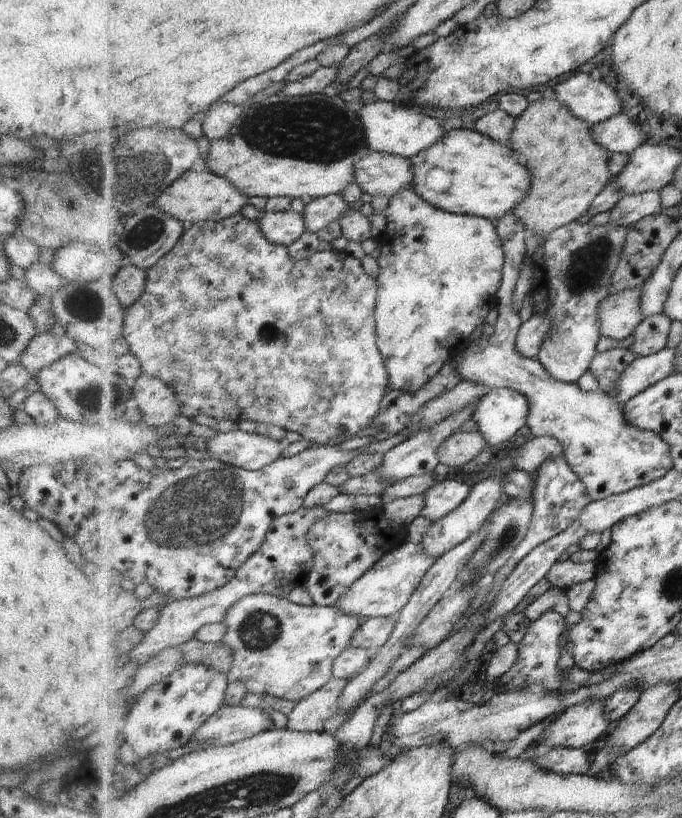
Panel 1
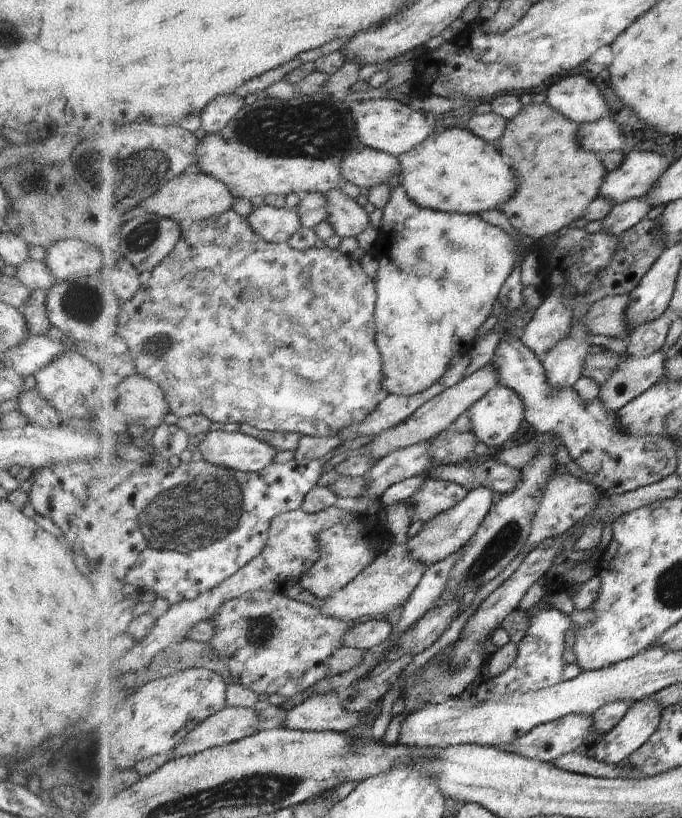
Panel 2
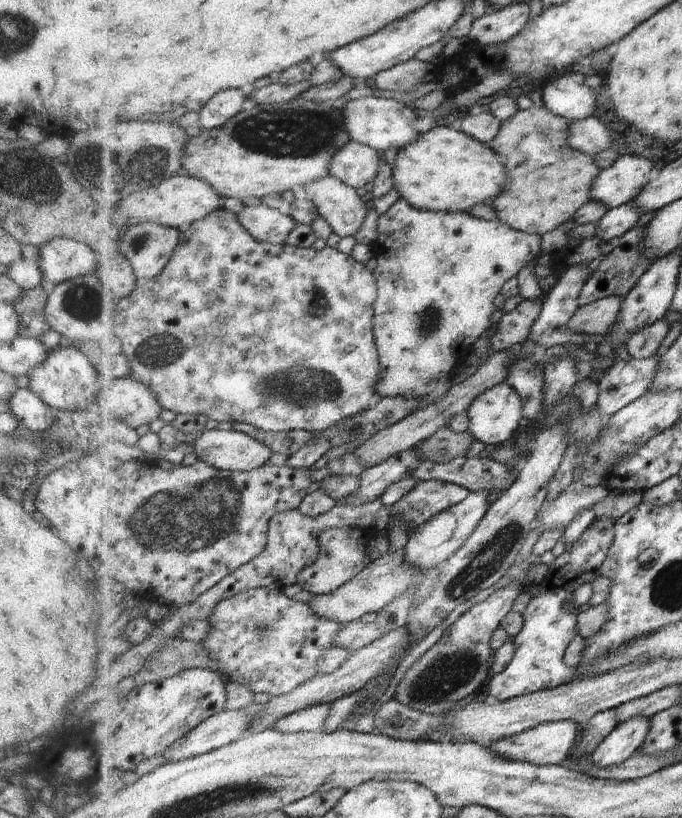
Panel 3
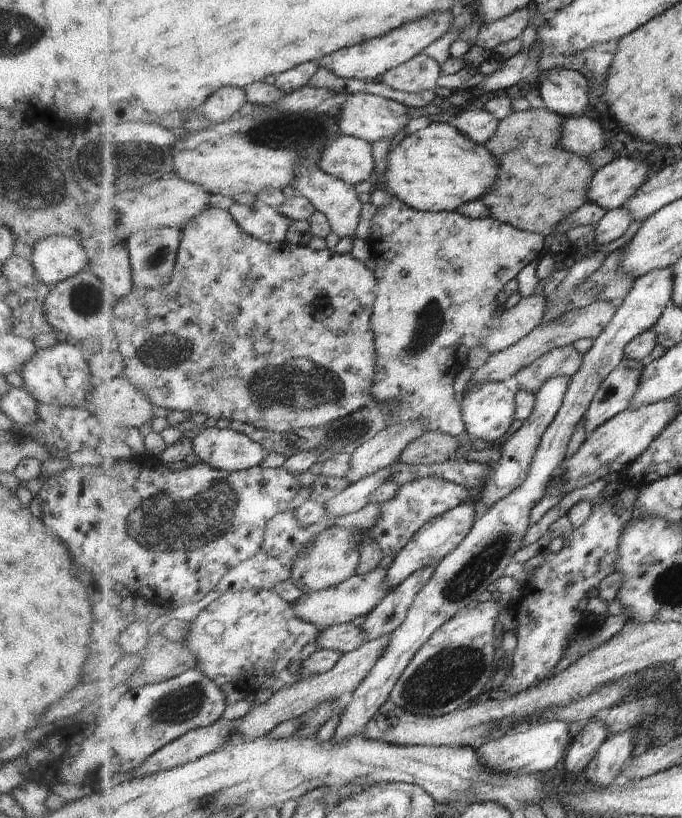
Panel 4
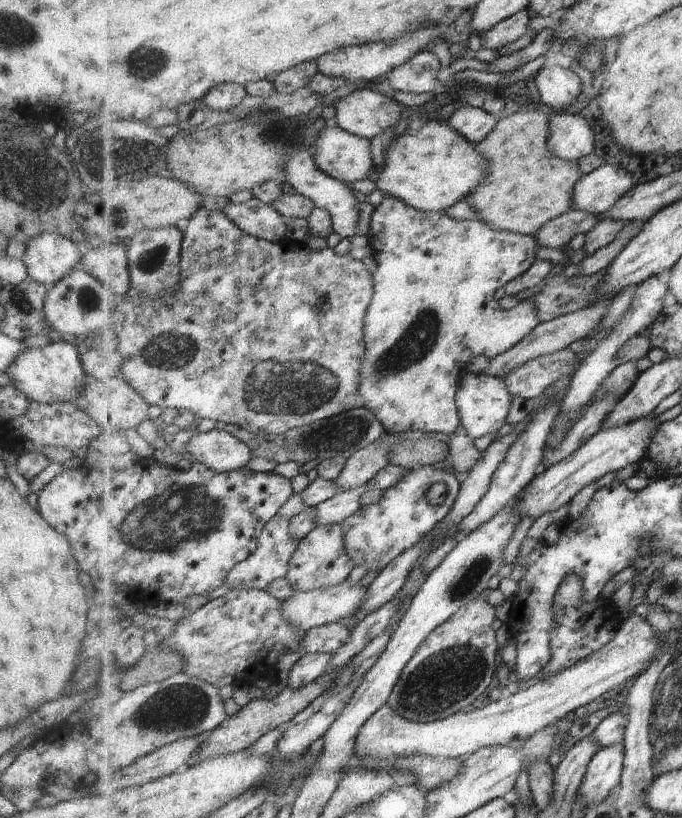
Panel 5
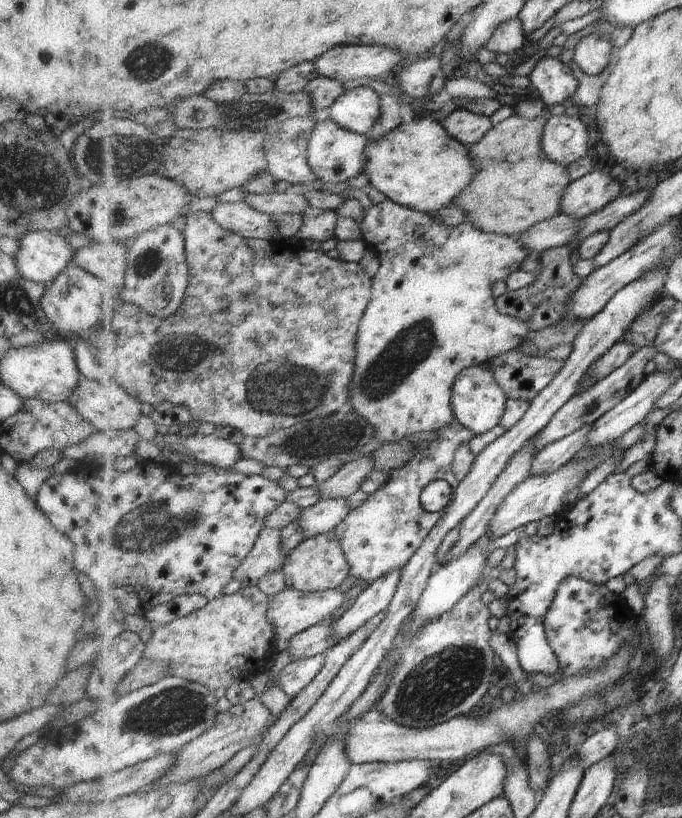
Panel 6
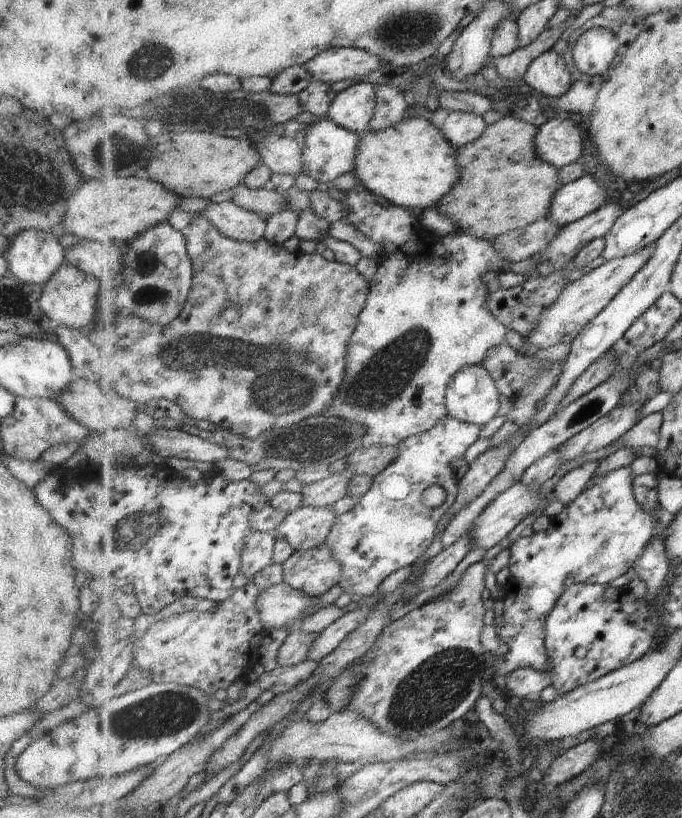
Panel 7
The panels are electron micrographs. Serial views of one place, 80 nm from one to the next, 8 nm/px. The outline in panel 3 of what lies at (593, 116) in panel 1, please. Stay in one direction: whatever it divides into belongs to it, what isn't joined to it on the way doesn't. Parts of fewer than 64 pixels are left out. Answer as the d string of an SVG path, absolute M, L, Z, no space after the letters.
M574 69L557 74L556 78L546 83L542 89L542 96L545 106L559 116L570 121L580 121L591 116L595 112L597 100L595 93L597 90L590 90L585 84L585 75Z

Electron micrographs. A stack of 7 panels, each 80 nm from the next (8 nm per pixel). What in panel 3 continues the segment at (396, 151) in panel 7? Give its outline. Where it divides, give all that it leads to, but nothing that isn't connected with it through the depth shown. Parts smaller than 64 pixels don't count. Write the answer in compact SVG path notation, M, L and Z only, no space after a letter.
M437 125L391 156L394 187L422 211L465 213L495 198L508 185L504 158L495 154L489 144L455 127Z

